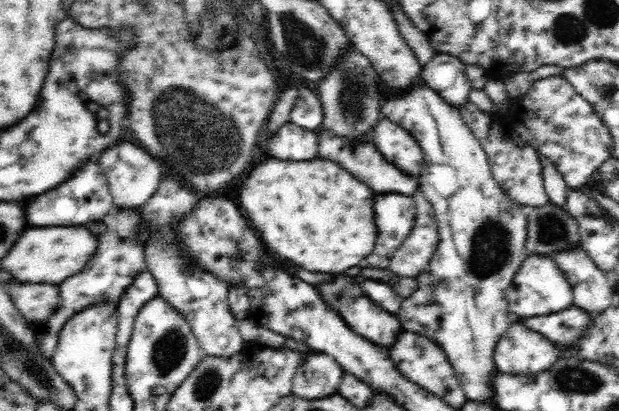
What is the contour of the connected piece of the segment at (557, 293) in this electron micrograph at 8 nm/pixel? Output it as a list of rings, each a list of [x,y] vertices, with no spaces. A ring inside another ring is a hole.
[[[530,255],[515,274],[512,285],[506,294],[509,313],[532,318],[538,315],[551,315],[574,306],[573,286],[554,259],[541,255]]]

